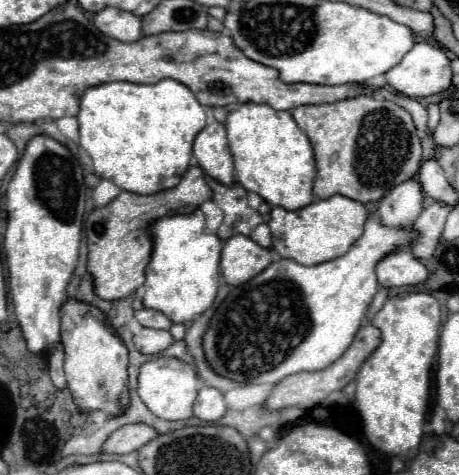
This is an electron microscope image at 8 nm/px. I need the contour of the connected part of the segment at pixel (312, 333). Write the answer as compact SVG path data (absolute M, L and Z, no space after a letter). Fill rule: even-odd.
M370 214L364 224L364 234L344 256L314 266L302 266L292 260L272 262L264 272L260 272L244 286L232 288L212 316L210 328L204 334L204 352L210 366L222 376L228 376L236 382L252 384L276 384L290 374L324 370L326 366L336 362L336 358L340 358L344 350L348 350L360 330L366 310L372 304L374 294L378 292L376 264L388 254L400 248L408 248L418 238L420 234L412 226L386 226L380 222L378 214Z

